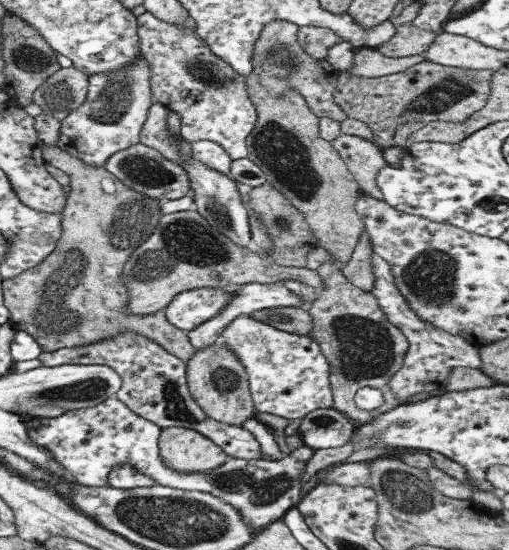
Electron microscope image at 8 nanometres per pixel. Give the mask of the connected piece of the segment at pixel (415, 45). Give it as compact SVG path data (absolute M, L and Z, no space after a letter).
M407 22L397 25L395 35L375 49L389 57L414 57L428 49L437 33L437 31L419 29L412 22Z

